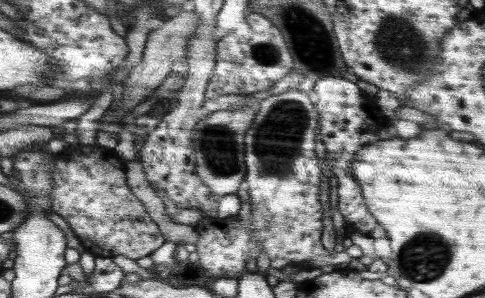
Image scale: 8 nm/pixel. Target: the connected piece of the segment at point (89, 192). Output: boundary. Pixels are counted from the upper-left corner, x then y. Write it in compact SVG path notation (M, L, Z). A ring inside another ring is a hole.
M79 144L64 150L60 147L54 154L54 168L50 169L54 182L50 210L70 225L86 251L95 257L122 255L136 261L162 246L165 240L158 225L126 184L125 160L99 145Z

